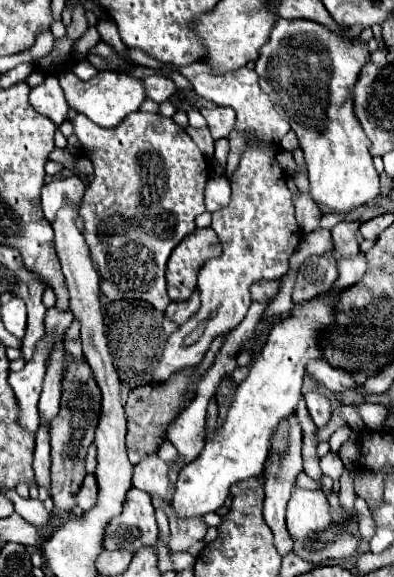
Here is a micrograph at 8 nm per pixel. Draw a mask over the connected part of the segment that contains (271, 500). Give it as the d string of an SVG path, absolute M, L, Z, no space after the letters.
M293 415L287 417L287 423L289 423L289 445L287 445L287 451L285 455L279 457L279 461L267 461L265 463L265 471L263 471L263 483L265 483L265 505L263 505L263 517L265 517L265 523L271 527L273 535L275 535L275 545L277 545L277 551L281 551L281 555L287 555L291 549L293 549L293 539L285 527L285 507L287 507L287 501L291 497L291 491L295 487L295 477L303 471L303 457L301 457L301 447L303 447L303 431L301 431L301 425Z

